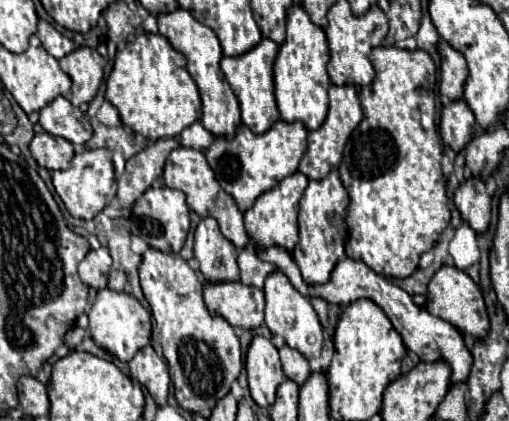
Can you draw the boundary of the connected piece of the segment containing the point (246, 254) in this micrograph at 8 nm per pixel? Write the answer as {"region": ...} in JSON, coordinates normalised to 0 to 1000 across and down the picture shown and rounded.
{"region":[[[473,591],[470,596],[470,639],[473,639],[473,667],[481,677],[497,677],[517,686],[521,658],[540,639],[540,629],[513,620],[497,591]]]}

